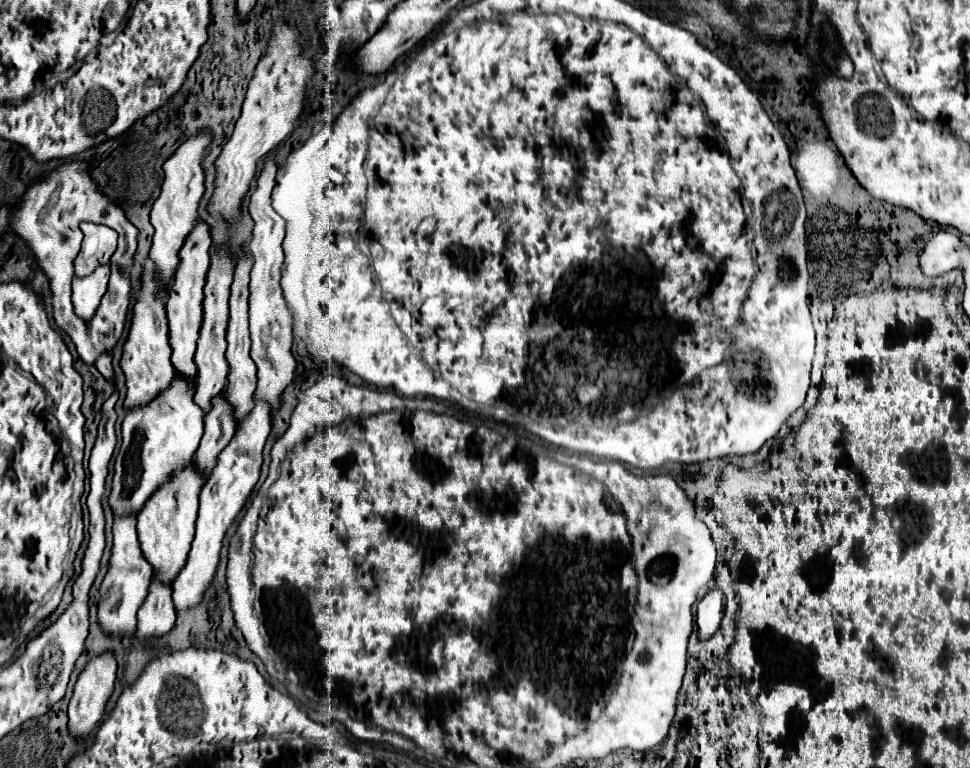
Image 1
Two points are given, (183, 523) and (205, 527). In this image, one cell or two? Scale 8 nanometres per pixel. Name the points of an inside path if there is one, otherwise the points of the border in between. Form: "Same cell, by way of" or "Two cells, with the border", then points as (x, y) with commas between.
Two cells, with the border (176, 578), (176, 575), (179, 575), (180, 569), (187, 563), (187, 556), (191, 549), (193, 536), (195, 536), (201, 488), (204, 488), (207, 476)

